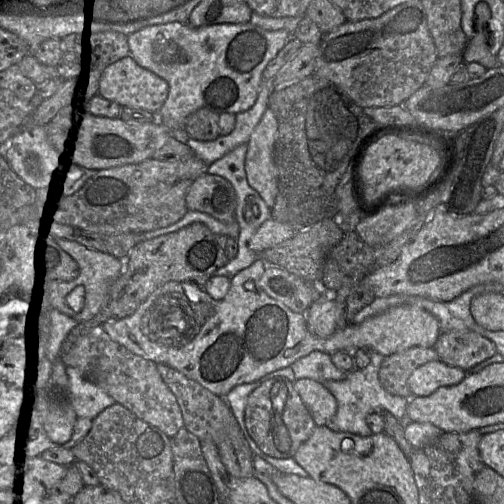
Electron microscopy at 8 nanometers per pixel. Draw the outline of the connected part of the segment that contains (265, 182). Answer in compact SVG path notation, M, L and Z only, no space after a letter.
M267 109L247 142L245 172L249 185L272 209L278 194L278 169L274 162L274 145L278 122Z

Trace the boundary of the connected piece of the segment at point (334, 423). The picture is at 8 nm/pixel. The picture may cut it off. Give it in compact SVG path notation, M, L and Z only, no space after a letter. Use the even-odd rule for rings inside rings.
M368 351L368 353L370 363L366 368L347 373L343 380L321 383L334 396L338 404L336 414L326 424L333 431L349 432L363 437L371 436L374 433L367 425L366 418L370 414L382 412L391 413L403 427L407 426L406 398L390 394L379 382L379 370L385 357L376 351Z

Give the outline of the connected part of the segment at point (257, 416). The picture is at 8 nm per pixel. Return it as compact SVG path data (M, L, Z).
M281 377L263 382L250 393L245 407L244 422L258 448L267 456L276 459L294 457L298 448L310 438L316 427L293 383Z

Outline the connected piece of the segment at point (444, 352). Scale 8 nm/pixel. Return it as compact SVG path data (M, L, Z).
M471 330L442 332L434 349L441 362L464 371L497 354L491 340Z

